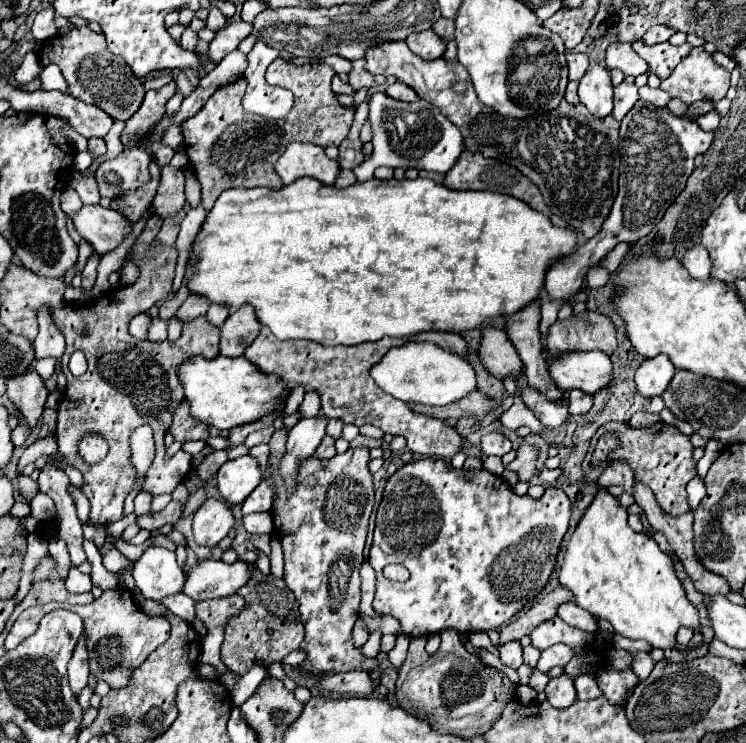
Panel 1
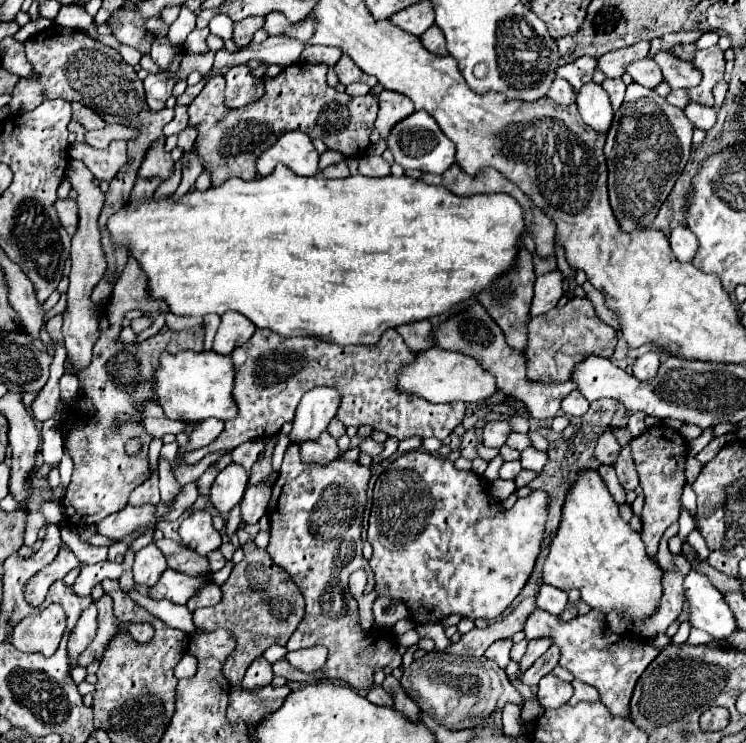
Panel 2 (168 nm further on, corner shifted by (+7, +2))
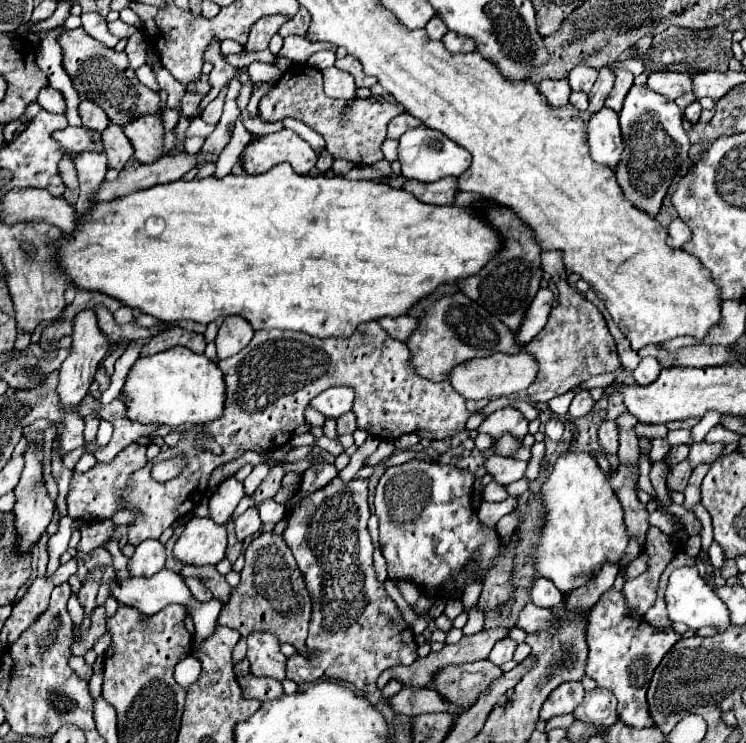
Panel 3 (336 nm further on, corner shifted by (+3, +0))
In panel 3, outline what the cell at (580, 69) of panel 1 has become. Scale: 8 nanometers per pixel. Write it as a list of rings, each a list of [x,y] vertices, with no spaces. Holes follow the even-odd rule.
[[[575,66],[571,72],[569,72],[569,76],[567,76],[567,80],[569,80],[569,84],[571,84],[571,90],[581,90],[581,92],[591,92],[591,88],[593,88],[593,84],[595,84],[595,78],[597,78],[597,70],[595,68],[591,68],[591,66]]]

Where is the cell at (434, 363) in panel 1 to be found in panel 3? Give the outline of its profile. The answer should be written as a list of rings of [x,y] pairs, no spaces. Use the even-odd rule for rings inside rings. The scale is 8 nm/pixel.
[[[521,350],[519,354],[493,354],[489,358],[473,358],[463,364],[457,364],[449,374],[449,382],[453,390],[467,400],[483,400],[483,398],[491,400],[525,390],[533,382],[535,374],[537,364],[525,350]]]

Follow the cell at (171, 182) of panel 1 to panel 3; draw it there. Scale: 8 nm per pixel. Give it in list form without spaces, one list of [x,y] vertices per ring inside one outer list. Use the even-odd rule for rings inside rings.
[[[139,118],[123,128],[135,148],[135,158],[143,164],[151,164],[163,156],[165,128],[159,118]]]

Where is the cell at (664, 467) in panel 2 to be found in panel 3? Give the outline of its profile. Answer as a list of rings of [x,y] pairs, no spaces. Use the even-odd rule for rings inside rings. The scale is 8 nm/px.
[[[642,552],[636,559],[634,559],[625,569],[624,576],[626,580],[633,579],[641,575],[647,569],[648,555]]]

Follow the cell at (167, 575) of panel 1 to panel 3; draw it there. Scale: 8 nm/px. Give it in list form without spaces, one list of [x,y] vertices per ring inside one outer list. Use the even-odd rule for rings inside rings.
[[[159,540],[141,542],[129,560],[131,576],[149,578],[163,568],[165,568],[165,546]]]

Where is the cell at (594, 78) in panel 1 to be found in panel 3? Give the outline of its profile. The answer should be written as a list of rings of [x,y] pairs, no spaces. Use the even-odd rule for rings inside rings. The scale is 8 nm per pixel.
[[[603,106],[589,120],[589,146],[591,158],[611,170],[615,170],[619,162],[619,154],[623,150],[623,138],[619,130],[619,114]]]

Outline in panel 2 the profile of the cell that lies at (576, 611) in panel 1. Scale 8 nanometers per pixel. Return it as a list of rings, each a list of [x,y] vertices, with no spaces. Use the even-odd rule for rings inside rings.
[[[541,584],[537,594],[537,608],[549,612],[549,614],[561,614],[567,606],[567,592],[553,588],[549,584]]]

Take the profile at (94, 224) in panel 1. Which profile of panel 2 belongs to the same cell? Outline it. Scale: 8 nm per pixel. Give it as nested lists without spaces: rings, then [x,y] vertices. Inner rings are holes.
[[[71,198],[57,200],[55,208],[57,208],[57,216],[59,216],[61,226],[69,232],[69,236],[73,236],[75,230],[77,230],[77,220],[79,220],[77,218],[77,204],[75,204],[75,200],[71,200]]]

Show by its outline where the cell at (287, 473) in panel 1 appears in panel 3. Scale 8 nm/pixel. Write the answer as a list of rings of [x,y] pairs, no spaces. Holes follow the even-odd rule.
[[[339,386],[339,388],[329,388],[321,392],[309,402],[309,406],[321,412],[325,418],[339,418],[351,410],[353,398],[355,398],[353,390],[349,390],[347,386]]]

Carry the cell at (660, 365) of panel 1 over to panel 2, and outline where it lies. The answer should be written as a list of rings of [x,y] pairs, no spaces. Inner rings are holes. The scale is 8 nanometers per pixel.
[[[647,352],[647,354],[643,354],[641,358],[635,360],[633,376],[637,380],[649,380],[649,378],[653,378],[657,374],[659,364],[661,364],[661,358],[655,352]]]

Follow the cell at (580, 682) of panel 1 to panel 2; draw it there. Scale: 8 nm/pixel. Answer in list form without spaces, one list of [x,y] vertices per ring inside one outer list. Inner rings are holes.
[[[579,680],[573,682],[573,688],[575,688],[575,694],[573,694],[573,698],[569,700],[569,704],[579,704],[579,702],[599,702],[599,692],[597,692],[597,688],[587,686],[587,684],[579,682]]]

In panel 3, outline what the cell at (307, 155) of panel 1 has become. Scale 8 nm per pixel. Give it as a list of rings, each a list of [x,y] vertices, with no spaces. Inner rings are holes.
[[[283,128],[251,142],[243,150],[241,162],[247,174],[265,174],[281,162],[289,162],[297,174],[309,174],[317,162],[317,154],[299,134]]]

